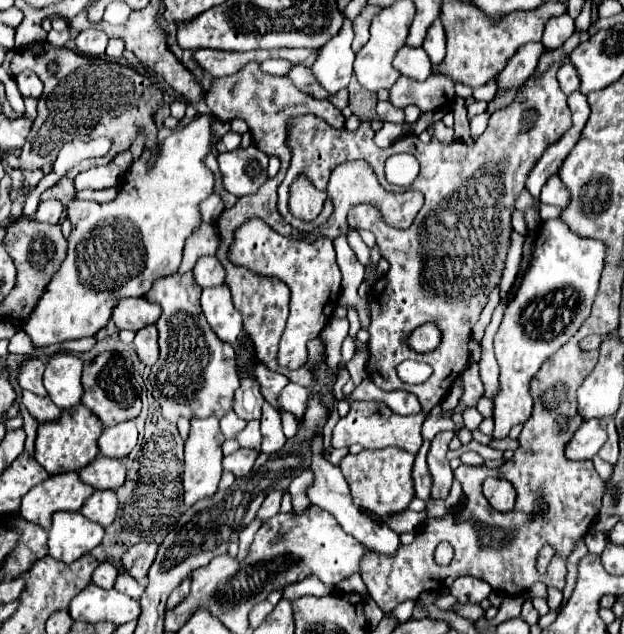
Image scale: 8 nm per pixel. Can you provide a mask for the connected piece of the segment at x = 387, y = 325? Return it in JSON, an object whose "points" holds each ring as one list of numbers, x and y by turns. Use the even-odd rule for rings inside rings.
{"points":[[565,60,553,62,543,74,529,78,517,90,517,96,509,106,493,112,487,130,475,140,475,146,467,146,459,140,441,144,435,138,429,144,423,144,417,136,403,136,389,148,379,148,373,142,375,132,369,122,361,122,355,132,349,132,345,128,333,128,313,114,291,120,289,146,293,150,293,160,283,184,279,186,277,208,293,228,317,228,331,216,331,200,325,200,325,206,315,220,303,222,295,218,287,208,293,180,303,174,317,190,325,192,329,176,335,170,335,162,365,160,375,172,379,184,383,188,391,188,383,174,385,160,393,154,409,152,421,164,421,172,409,188,417,188,425,194,425,206,407,230,391,228,383,216,377,214,375,206,359,204,347,214,349,226,367,228,375,234,381,256,391,264,387,276,381,282,375,282,369,294,369,378,383,390,413,392,423,410,413,416,397,416,379,402,353,402,349,414,341,418,333,430,333,448,361,444,363,448,399,446,411,454,419,450,421,424,427,414,441,404,455,378,459,378,465,370,469,362,467,342,471,338,471,328,487,304,487,292,491,292,501,280,509,248,515,198,523,190,531,166,535,166,545,148,557,142,563,136,563,130,569,130,571,126,567,96,557,82,557,70,563,62],[425,322,437,322,437,328,441,330,441,344,433,352,417,354,407,346,407,336],[403,360,429,362,433,366,431,378,419,386,401,382,395,368]]}

